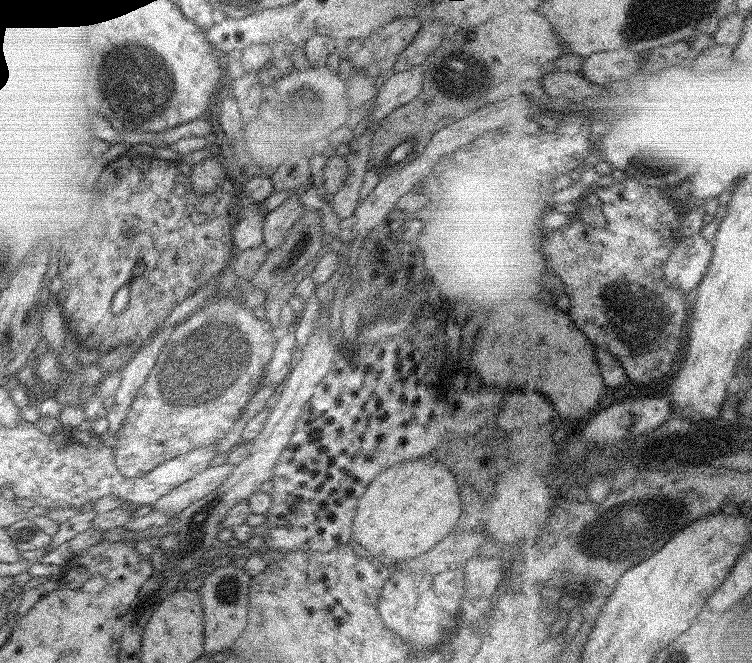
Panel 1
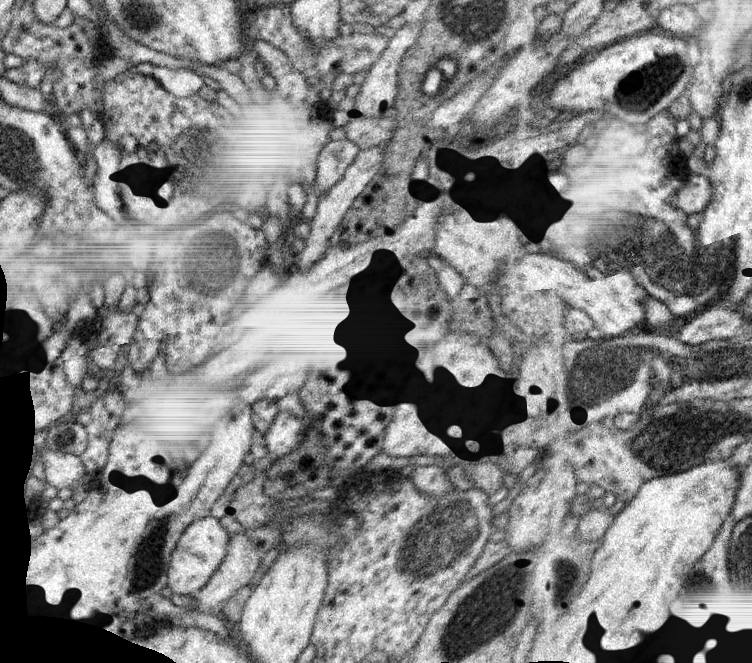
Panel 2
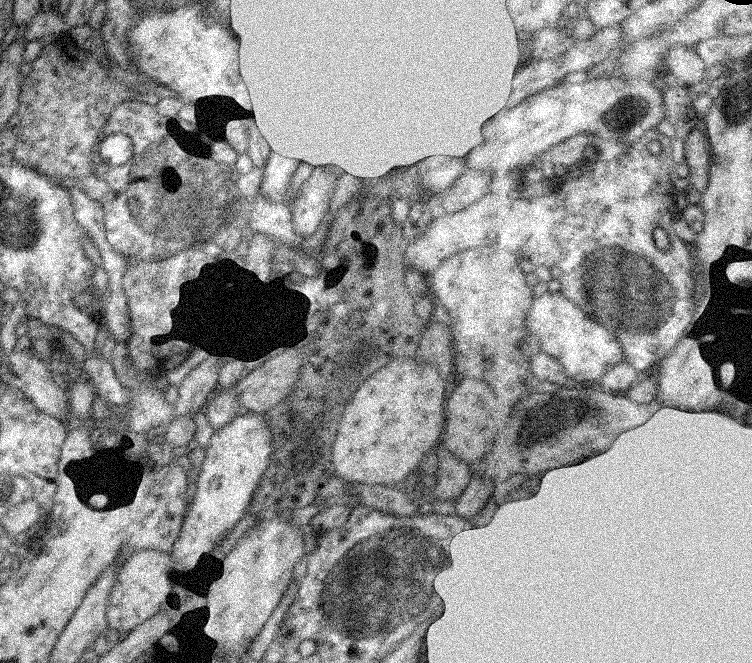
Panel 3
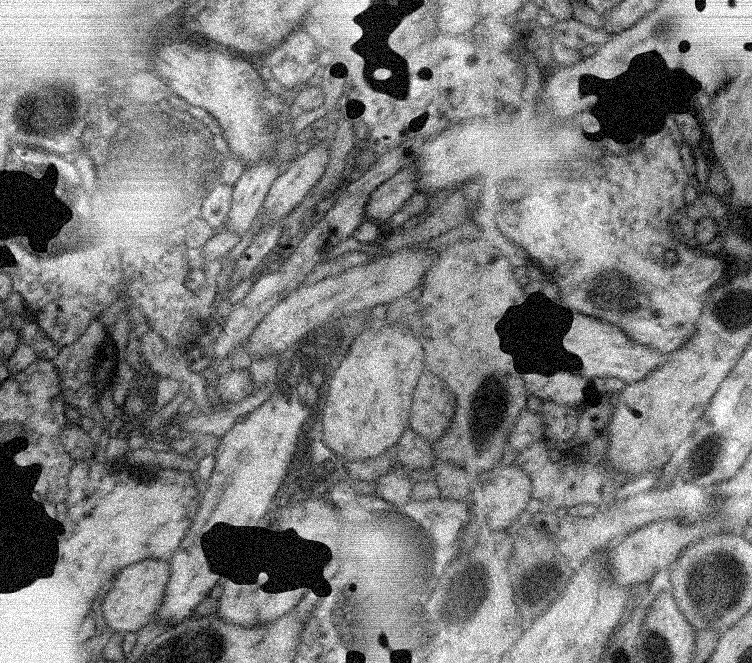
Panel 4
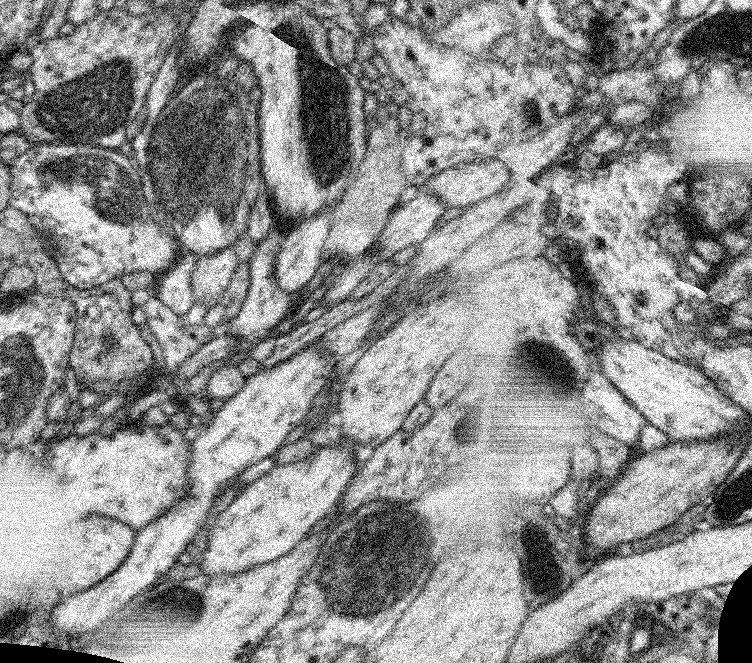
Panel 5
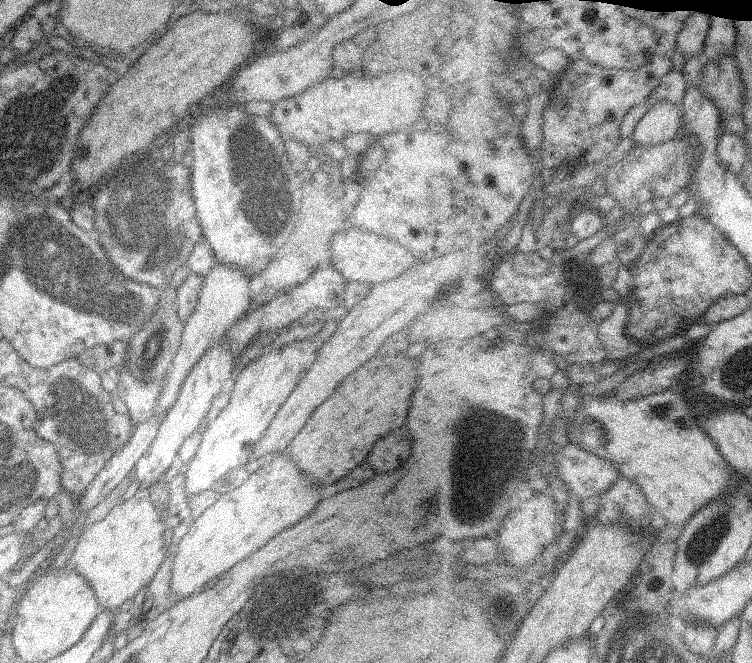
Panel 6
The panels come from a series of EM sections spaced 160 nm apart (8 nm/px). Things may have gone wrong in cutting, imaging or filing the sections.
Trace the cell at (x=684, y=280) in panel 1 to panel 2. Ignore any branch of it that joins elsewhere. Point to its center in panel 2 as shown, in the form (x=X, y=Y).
(x=696, y=196)

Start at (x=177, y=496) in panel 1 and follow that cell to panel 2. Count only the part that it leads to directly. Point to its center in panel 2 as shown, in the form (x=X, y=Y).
(x=286, y=375)

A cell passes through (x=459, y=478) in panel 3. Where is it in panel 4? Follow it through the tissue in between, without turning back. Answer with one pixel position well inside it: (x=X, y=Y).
(x=413, y=451)

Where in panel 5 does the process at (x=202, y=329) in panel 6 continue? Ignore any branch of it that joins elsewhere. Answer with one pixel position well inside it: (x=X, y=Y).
(x=297, y=262)

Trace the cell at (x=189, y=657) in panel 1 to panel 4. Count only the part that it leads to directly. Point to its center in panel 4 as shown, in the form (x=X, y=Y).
(x=137, y=593)

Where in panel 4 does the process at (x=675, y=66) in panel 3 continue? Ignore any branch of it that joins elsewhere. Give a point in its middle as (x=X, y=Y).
(x=702, y=66)

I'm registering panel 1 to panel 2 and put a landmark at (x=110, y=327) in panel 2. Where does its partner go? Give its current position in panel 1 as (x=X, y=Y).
(x=88, y=450)

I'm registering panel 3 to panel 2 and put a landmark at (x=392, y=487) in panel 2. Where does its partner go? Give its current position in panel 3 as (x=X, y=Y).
(x=333, y=523)

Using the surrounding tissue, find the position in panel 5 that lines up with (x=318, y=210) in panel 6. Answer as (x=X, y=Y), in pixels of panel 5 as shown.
(x=385, y=157)

